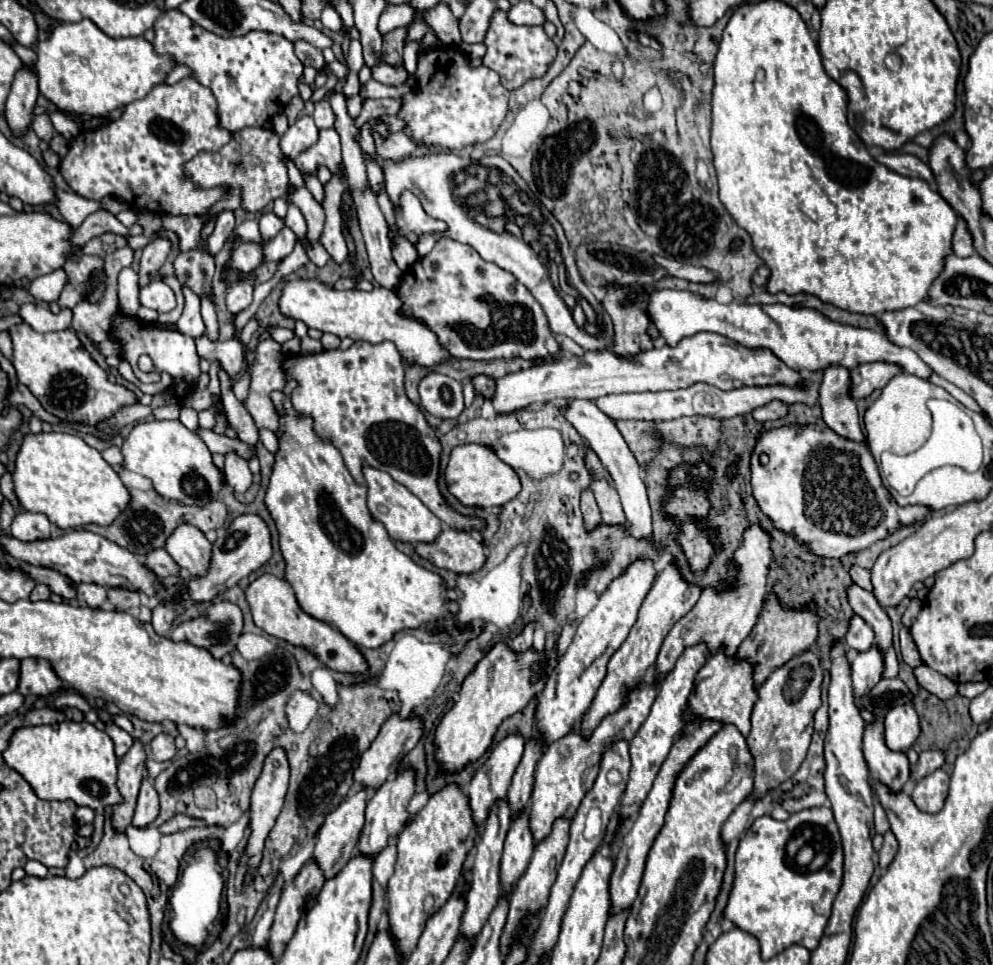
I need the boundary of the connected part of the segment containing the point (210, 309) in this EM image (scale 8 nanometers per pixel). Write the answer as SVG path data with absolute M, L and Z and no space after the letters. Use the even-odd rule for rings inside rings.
M201 299L201 315L203 315L205 327L207 327L205 335L211 341L219 341L219 319L217 319L215 305L211 303L211 299Z

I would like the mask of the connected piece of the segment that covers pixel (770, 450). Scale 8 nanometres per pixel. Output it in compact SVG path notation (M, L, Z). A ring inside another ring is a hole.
M819 425L765 431L751 455L751 485L761 511L775 521L775 527L793 535L815 555L833 559L867 549L895 529L931 513L927 507L897 505L881 483L869 447L839 439L829 427ZM761 453L769 457L769 463L759 463Z

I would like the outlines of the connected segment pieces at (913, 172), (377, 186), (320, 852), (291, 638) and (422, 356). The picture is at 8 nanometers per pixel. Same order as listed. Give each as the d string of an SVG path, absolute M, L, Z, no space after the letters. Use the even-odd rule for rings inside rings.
M879 153L875 159L895 173L901 173L901 175L907 175L907 177L919 177L927 183L933 181L933 173L931 173L929 165L925 165L923 161L919 161L913 155L907 155L907 153L899 153L899 155L897 153Z
M367 159L367 177L371 183L371 191L379 193L383 189L383 171L381 171L379 163L373 163Z
M359 787L359 789L353 791L353 795L345 797L345 801L341 805L337 805L327 815L325 823L321 825L313 857L319 859L319 867L323 867L325 877L331 877L331 875L339 873L343 869L343 865L347 863L347 859L351 859L351 855L357 853L361 829L363 829L363 823L365 823L365 805L367 805L367 789Z
M263 573L261 577L257 577L255 581L251 581L247 585L245 599L251 607L255 625L261 627L265 633L281 637L293 645L303 645L303 647L311 649L329 669L347 671L347 673L363 673L367 669L363 655L357 651L357 647L351 641L347 641L343 637L343 633L333 629L329 623L323 623L323 621L307 615L299 607L293 587L285 579L279 579L271 573Z
M295 279L287 281L281 297L279 297L279 311L283 317L291 317L293 321L303 321L307 327L319 329L321 333L333 333L339 339L351 337L351 339L363 339L369 343L381 343L381 341L393 341L399 349L399 353L417 365L433 367L439 361L449 359L449 353L439 347L435 333L427 331L423 323L401 315L401 301L395 295L395 291L385 287L375 287L373 291L365 293L359 289L351 291L337 291L333 287L327 287L319 279Z

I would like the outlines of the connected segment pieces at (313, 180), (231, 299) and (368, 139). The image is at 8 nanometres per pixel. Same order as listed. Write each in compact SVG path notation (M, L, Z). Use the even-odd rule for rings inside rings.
M305 175L305 185L307 185L307 189L313 193L313 197L315 197L317 203L323 203L323 201L325 201L325 191L323 191L323 185L319 183L317 177Z
M229 281L227 283L227 309L237 315L253 301L253 285L247 281Z
M363 123L361 131L359 131L359 145L361 149L369 155L369 159L377 161L377 151L375 151L375 139L373 139L373 133L371 133L371 123Z

